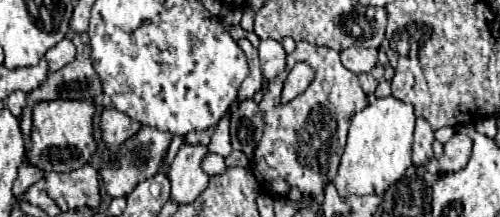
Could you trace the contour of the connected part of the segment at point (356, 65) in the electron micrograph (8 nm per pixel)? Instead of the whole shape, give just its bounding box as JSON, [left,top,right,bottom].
[340,47,378,73]

